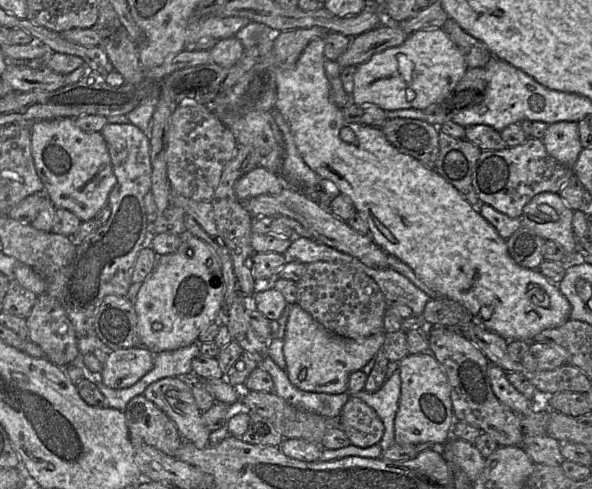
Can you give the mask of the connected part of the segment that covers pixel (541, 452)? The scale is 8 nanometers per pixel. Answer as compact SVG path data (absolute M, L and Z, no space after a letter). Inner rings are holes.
M547 434L538 436L524 436L521 448L535 464L560 466L564 461L560 450L560 442Z

